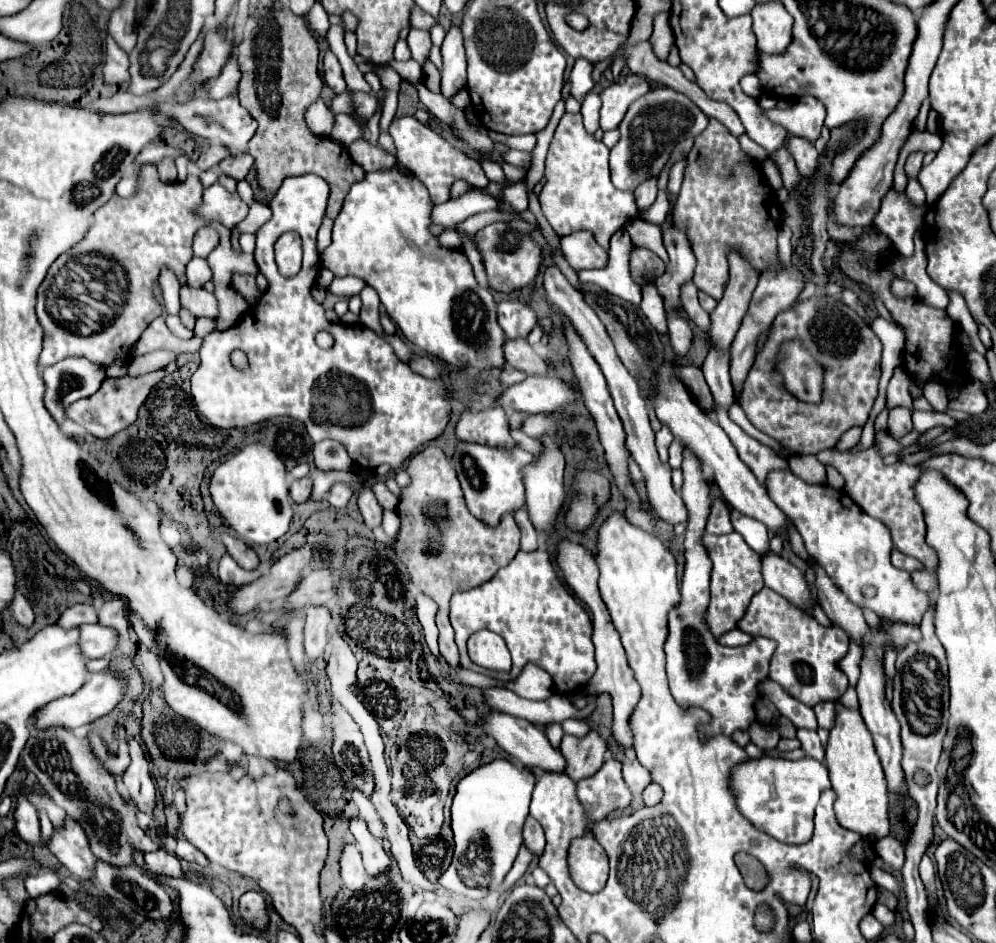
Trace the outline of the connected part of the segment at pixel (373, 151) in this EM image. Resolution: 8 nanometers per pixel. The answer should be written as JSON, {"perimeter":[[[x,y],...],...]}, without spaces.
{"perimeter":[[[354,140],[348,146],[348,152],[350,152],[352,160],[356,164],[360,164],[366,172],[378,172],[378,170],[394,166],[394,162],[396,162],[396,158],[392,154],[384,152],[378,146],[370,146],[366,140]]]}

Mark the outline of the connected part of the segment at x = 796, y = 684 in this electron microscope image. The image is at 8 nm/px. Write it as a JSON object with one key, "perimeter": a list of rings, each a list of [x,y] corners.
{"perimeter":[[[762,588],[752,598],[744,618],[738,622],[738,628],[752,636],[766,636],[776,642],[768,676],[802,704],[816,706],[820,700],[838,702],[848,690],[848,678],[838,666],[838,662],[848,654],[848,636],[838,626],[824,628],[780,594],[770,588]]]}

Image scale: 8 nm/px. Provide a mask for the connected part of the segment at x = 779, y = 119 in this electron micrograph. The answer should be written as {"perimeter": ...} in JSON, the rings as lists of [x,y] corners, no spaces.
{"perimeter":[[[800,96],[794,106],[786,110],[764,110],[764,116],[768,116],[768,120],[772,120],[774,124],[780,124],[786,132],[814,142],[820,136],[820,128],[826,118],[826,108],[814,96]]]}

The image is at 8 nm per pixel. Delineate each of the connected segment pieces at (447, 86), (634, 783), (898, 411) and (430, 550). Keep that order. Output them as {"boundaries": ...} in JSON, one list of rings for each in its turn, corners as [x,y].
{"boundaries":[[[[450,28],[442,42],[442,70],[440,70],[440,94],[452,100],[466,86],[466,56],[460,28]]],[[[624,762],[624,782],[634,796],[640,796],[642,790],[650,784],[650,774],[638,762]]],[[[894,408],[888,416],[888,434],[896,440],[900,440],[902,436],[906,436],[908,432],[912,432],[912,414],[906,408]]],[[[430,444],[424,450],[420,450],[418,454],[414,454],[408,460],[406,472],[410,476],[410,484],[406,488],[402,488],[400,502],[396,506],[396,512],[400,516],[400,528],[398,528],[398,534],[394,540],[394,550],[396,550],[398,558],[402,560],[402,564],[406,566],[414,584],[428,598],[432,598],[438,604],[436,626],[440,630],[440,636],[438,636],[440,654],[448,660],[450,666],[458,666],[458,648],[454,642],[454,628],[450,624],[450,598],[454,592],[470,590],[472,586],[484,584],[502,566],[506,566],[516,556],[516,552],[520,550],[520,528],[516,526],[512,514],[502,516],[500,524],[496,524],[496,528],[490,528],[490,524],[476,520],[476,516],[472,516],[466,508],[462,488],[460,488],[460,482],[456,478],[456,470],[450,466],[450,460],[446,458],[446,454],[438,446]]]]}

